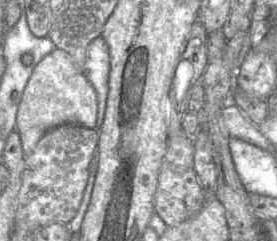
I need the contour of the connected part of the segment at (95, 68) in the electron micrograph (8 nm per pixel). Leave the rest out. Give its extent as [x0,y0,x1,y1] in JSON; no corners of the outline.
[84,35,109,129]

